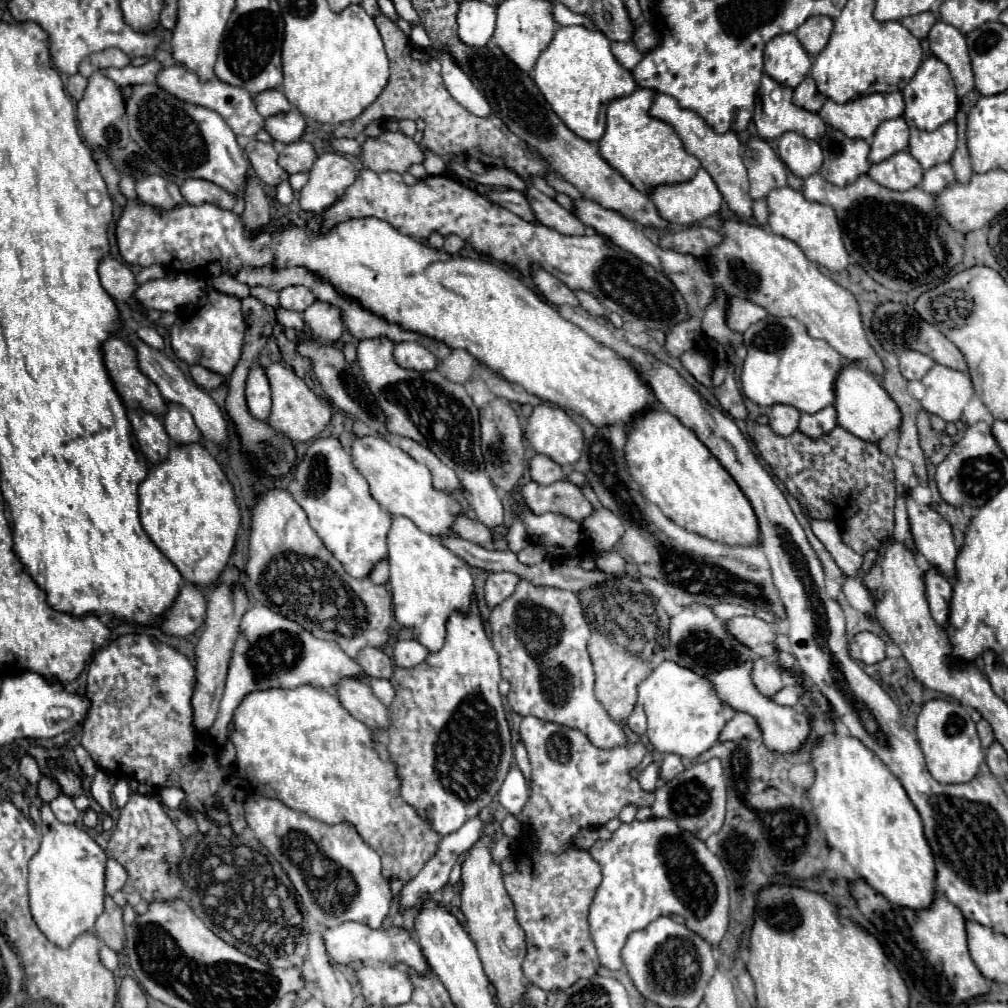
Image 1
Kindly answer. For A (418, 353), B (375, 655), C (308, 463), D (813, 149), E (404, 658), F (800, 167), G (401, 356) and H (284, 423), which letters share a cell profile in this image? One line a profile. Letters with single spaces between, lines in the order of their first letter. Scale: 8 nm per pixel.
A G
B
C
D F
E
H

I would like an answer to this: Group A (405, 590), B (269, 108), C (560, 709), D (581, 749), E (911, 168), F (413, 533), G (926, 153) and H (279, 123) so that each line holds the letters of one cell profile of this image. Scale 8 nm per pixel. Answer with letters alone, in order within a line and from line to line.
A F
B
C
D
E
G
H

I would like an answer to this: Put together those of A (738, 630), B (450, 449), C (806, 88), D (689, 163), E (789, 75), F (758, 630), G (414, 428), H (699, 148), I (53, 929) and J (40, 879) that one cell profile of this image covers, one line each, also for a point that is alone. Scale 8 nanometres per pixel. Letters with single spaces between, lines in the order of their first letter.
A F
B G
C
D
E
H
I J

